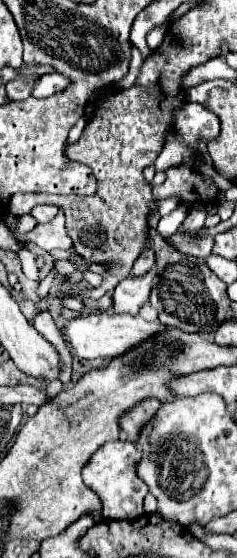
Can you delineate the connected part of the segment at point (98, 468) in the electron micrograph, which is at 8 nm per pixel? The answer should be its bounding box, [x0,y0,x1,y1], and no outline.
[82,440,148,520]

